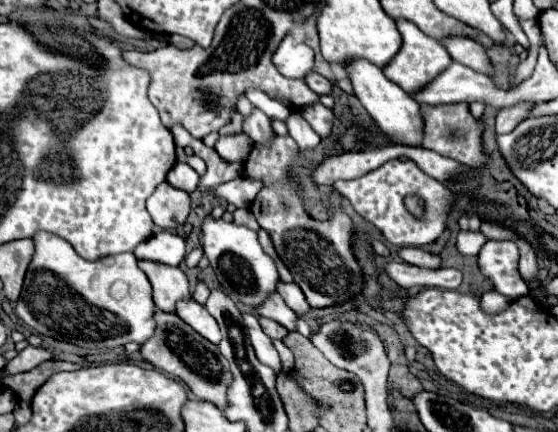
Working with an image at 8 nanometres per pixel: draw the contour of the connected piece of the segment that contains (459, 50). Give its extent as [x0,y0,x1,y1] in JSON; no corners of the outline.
[443,35,491,75]

